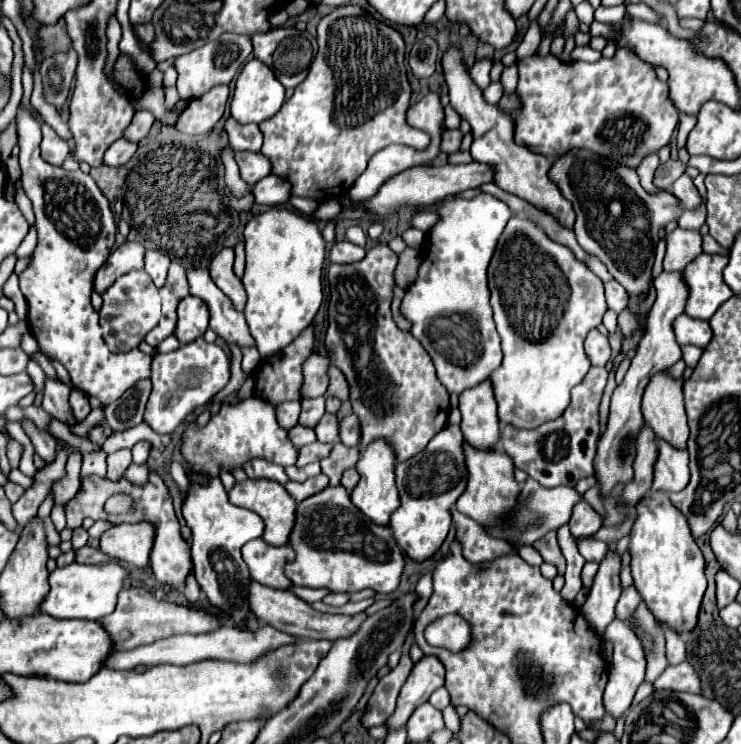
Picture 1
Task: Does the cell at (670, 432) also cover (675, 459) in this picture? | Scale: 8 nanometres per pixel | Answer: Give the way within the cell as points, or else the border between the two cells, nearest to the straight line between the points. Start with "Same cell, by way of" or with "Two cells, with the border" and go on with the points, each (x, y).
Two cells, with the border (658, 440), (668, 442), (671, 446), (673, 446), (673, 448), (676, 448), (677, 450), (686, 450)

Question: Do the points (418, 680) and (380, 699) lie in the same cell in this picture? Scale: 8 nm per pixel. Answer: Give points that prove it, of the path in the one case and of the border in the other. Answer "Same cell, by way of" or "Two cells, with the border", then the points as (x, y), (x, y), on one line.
Two cells, with the border (386, 725), (389, 718), (395, 713), (401, 688), (409, 677), (414, 664)

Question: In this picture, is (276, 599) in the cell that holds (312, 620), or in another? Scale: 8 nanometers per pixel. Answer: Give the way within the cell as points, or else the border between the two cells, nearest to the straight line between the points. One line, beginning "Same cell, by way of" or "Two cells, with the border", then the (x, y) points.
Same cell, by way of (304, 617), (294, 608)

